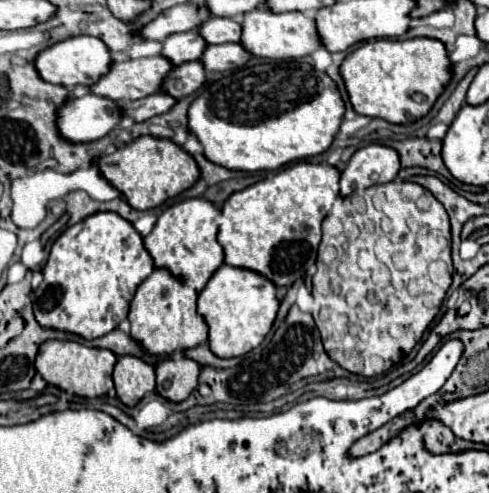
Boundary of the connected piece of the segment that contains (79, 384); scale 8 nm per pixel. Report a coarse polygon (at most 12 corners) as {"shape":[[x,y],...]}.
{"shape":[[45,341],[37,371],[67,393],[113,389],[117,355],[77,341]]}

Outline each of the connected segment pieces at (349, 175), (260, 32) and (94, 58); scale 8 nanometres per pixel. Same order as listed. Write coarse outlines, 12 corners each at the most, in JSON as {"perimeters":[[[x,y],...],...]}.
{"perimeters":[[[371,143],[341,173],[341,195],[389,183],[401,161],[393,147]],[[299,11],[245,13],[241,45],[253,57],[297,59],[321,47]],[[89,35],[67,37],[33,59],[41,79],[95,83],[109,49]]]}

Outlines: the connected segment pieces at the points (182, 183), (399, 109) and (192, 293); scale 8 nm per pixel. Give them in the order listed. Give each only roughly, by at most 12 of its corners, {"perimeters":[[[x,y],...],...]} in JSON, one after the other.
{"perimeters":[[[151,135],[93,165],[139,211],[189,189],[195,159]],[[435,39],[367,41],[339,73],[355,113],[411,123],[451,77]],[[155,269],[131,301],[131,335],[149,353],[207,341],[197,291]]]}

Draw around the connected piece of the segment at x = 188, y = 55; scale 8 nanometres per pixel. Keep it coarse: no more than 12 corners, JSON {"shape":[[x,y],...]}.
{"shape":[[195,31],[169,35],[159,55],[173,65],[197,61],[205,41]]}

